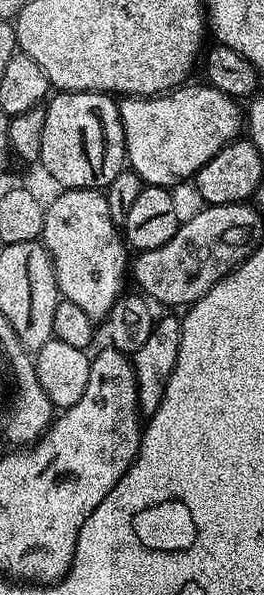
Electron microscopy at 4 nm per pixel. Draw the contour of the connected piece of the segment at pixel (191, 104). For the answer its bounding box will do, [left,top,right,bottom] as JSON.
[118,85,244,189]

